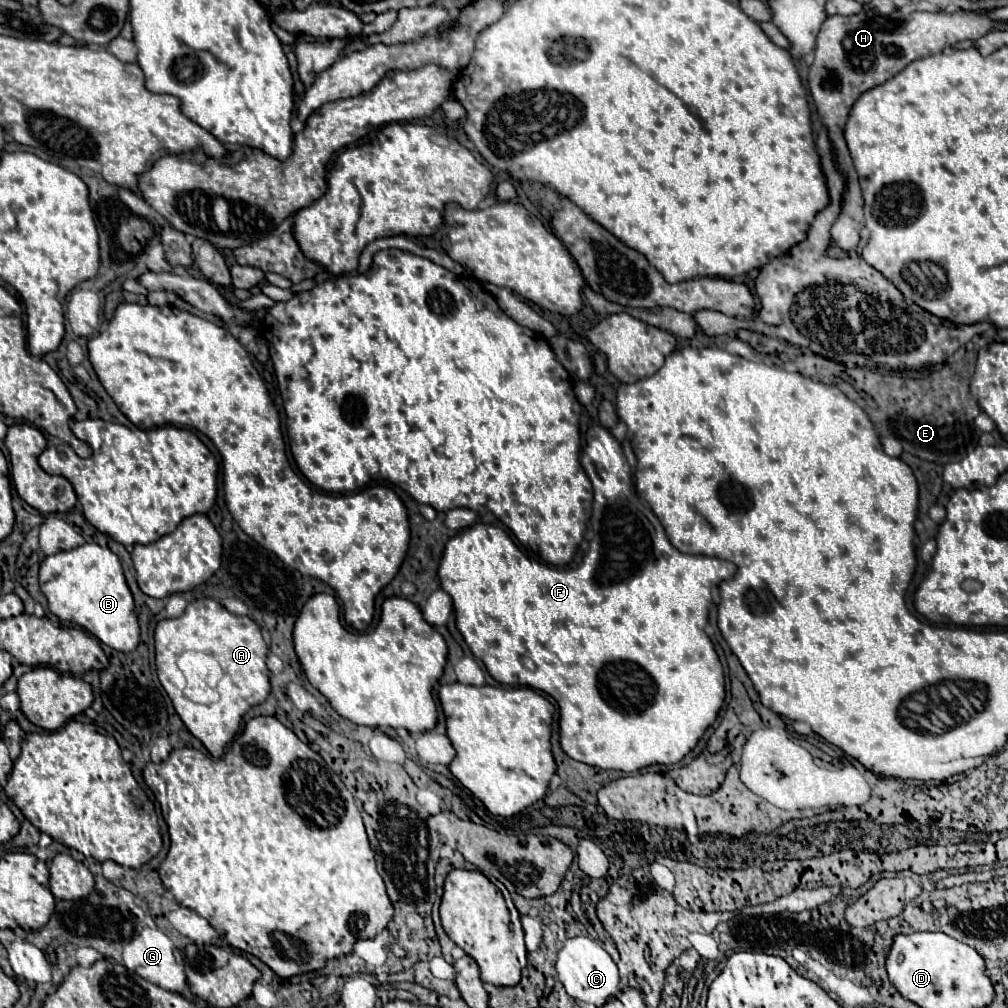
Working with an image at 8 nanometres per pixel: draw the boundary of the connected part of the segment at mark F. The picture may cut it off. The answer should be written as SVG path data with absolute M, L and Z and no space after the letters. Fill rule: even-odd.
M598 486L594 490L594 504L592 504L590 522L592 522L592 530L594 530L594 538L590 542L590 552L585 555L584 564L580 564L578 568L570 568L570 570L554 568L554 566L540 564L534 559L529 559L518 550L518 546L512 542L512 538L500 526L474 524L474 526L466 528L464 532L460 532L458 536L454 536L446 544L446 550L444 550L440 568L438 568L438 578L440 578L442 590L446 590L452 596L454 612L456 612L456 624L458 624L458 630L462 632L466 644L470 646L472 654L478 660L484 662L486 670L490 672L490 676L496 682L514 686L514 678L516 678L518 686L528 686L528 688L534 688L534 690L542 690L558 702L560 714L562 714L562 718L560 718L560 744L562 744L562 750L570 758L574 758L578 762L584 762L588 766L598 766L598 768L604 768L604 770L622 770L622 772L636 772L636 770L646 768L650 764L680 762L696 746L696 742L706 732L706 728L716 720L716 716L718 716L718 712L724 704L726 690L724 690L722 664L718 660L718 654L716 654L710 638L704 632L704 626L708 622L708 608L710 608L710 602L712 602L712 598L710 598L712 586L716 586L724 580L730 580L736 574L736 566L732 562L710 558L710 556L692 556L692 554L680 554L680 552L676 552L676 556L671 556L675 549L651 509L645 508L642 512L632 502L628 504L628 502L622 502L622 500L606 498L598 490ZM566 640L572 640L572 642L570 642L570 646L562 648Z

